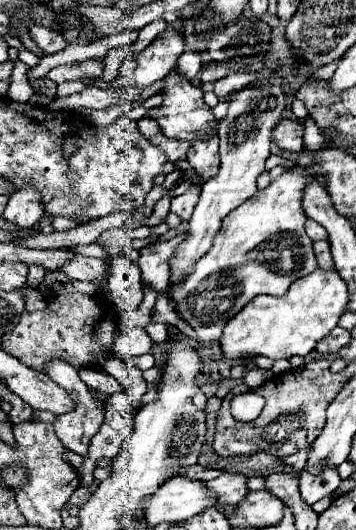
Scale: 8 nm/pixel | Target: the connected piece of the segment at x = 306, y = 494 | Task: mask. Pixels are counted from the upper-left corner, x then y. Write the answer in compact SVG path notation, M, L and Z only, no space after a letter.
M308 467L300 471L300 493L308 505L314 505L318 499L330 495L340 485L340 475L336 467L328 467L328 471L320 471L320 475L312 475Z

